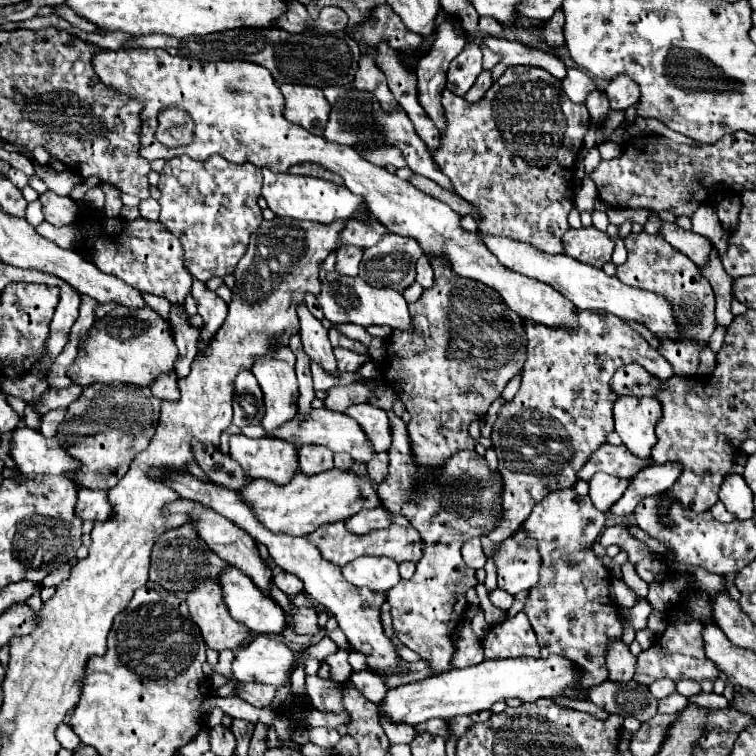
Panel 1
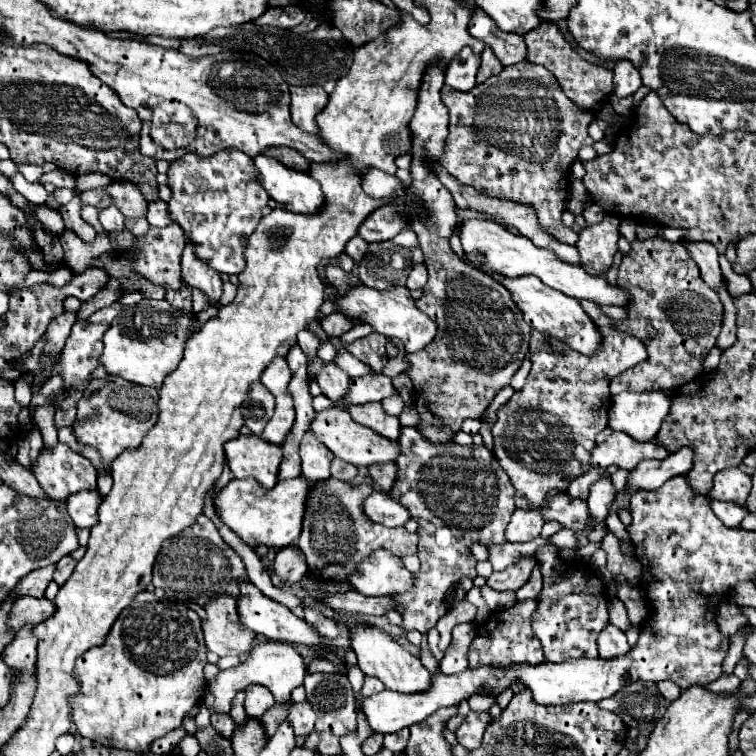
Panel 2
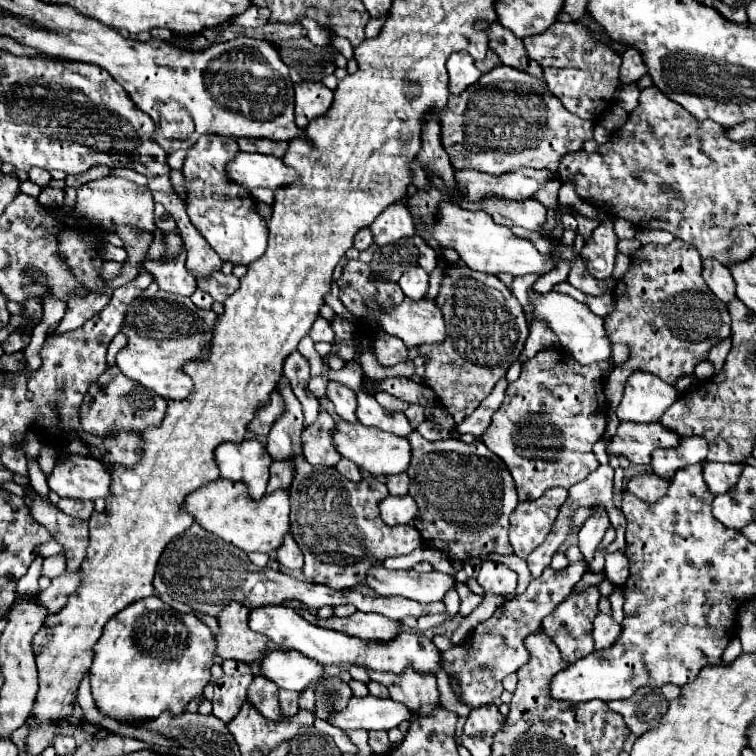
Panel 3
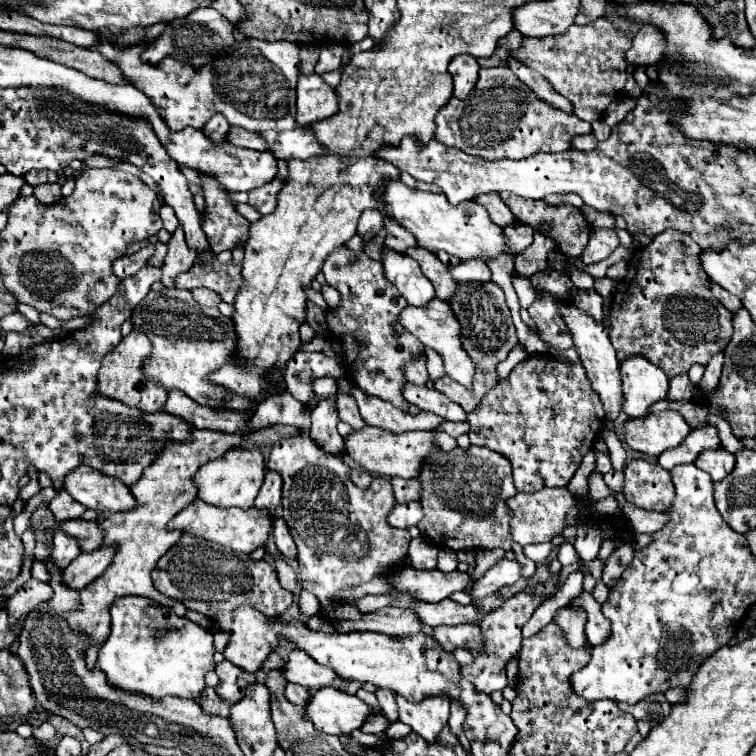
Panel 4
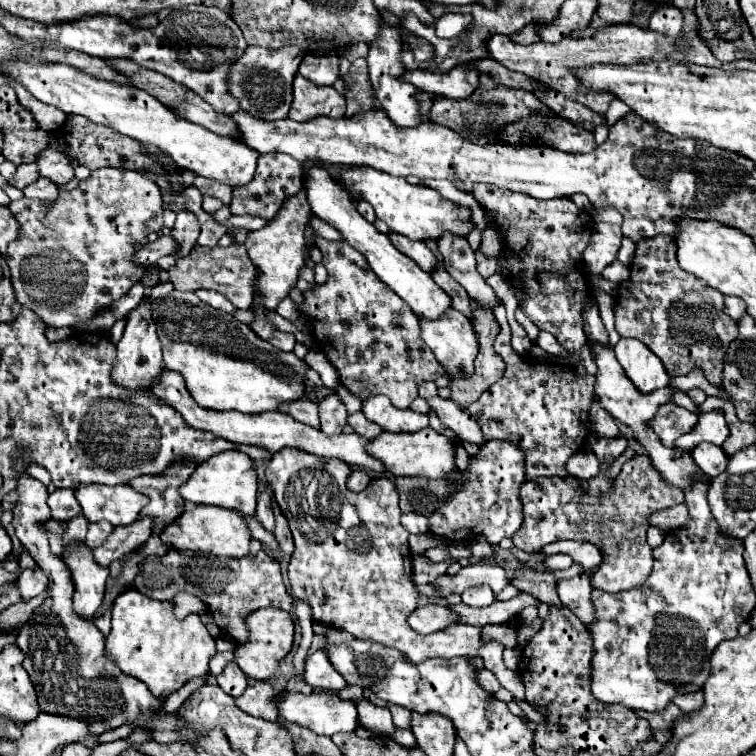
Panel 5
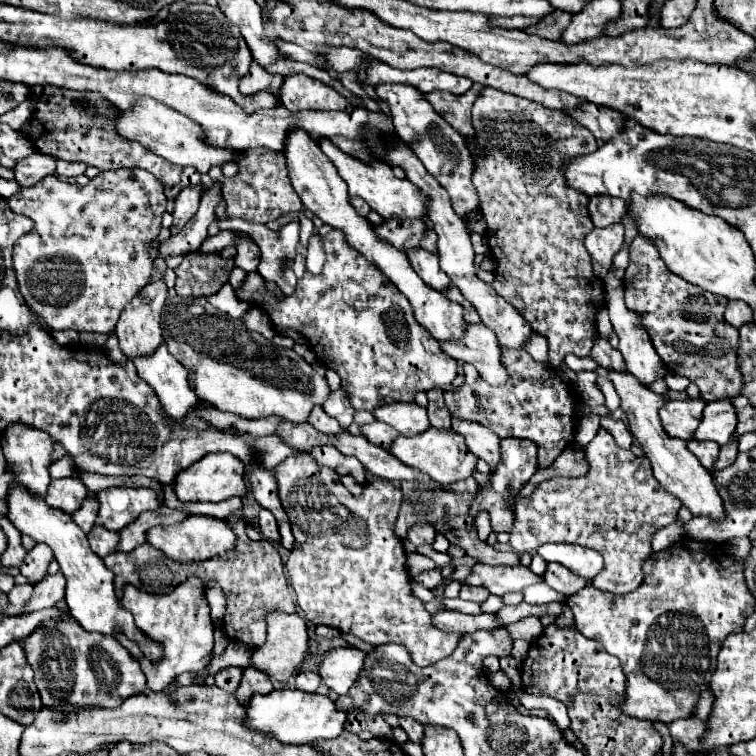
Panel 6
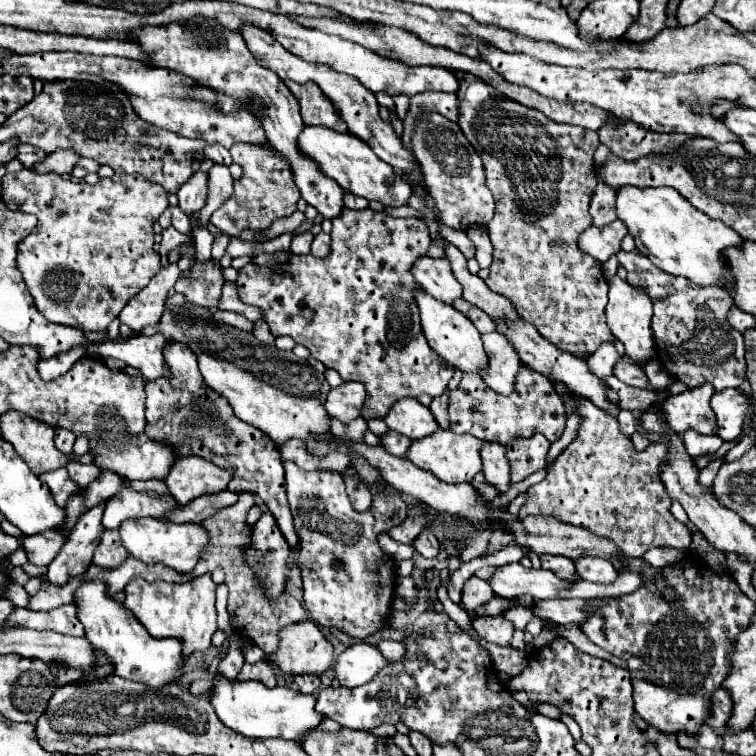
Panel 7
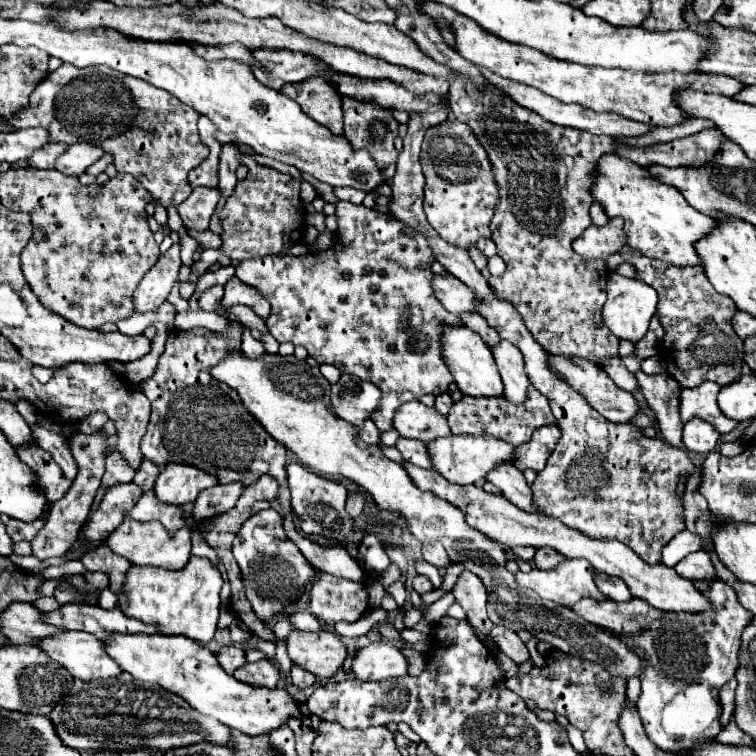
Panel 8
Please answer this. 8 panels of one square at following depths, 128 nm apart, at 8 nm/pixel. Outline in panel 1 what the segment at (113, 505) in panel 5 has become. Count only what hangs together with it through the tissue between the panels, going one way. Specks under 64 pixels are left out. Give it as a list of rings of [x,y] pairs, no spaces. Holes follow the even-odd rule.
[[[16,428],[10,438],[10,458],[26,476],[66,474],[78,470],[78,460],[68,456],[58,438],[46,438],[30,428]]]

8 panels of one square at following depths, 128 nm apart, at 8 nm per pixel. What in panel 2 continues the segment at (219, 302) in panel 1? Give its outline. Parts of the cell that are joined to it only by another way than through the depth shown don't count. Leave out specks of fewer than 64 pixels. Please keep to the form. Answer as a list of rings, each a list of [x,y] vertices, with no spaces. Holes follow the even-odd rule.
[[[190,242],[186,244],[184,256],[182,256],[182,278],[188,286],[198,288],[202,294],[206,294],[212,306],[218,306],[218,300],[222,296],[220,274],[208,268],[202,260],[194,256],[194,246]]]

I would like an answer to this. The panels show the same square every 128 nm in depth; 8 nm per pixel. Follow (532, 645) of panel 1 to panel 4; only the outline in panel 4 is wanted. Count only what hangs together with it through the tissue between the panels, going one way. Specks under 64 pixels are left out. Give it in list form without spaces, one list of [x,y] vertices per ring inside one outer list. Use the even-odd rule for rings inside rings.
[[[540,564],[534,572],[534,576],[528,580],[526,588],[516,594],[514,598],[506,600],[500,608],[490,610],[486,616],[482,616],[482,620],[478,622],[480,630],[482,630],[482,652],[472,652],[474,662],[470,666],[462,666],[462,676],[466,680],[470,680],[476,688],[476,692],[484,692],[484,694],[492,694],[494,690],[504,690],[506,688],[506,664],[518,656],[520,646],[522,646],[522,626],[530,620],[530,616],[534,614],[534,610],[556,592],[556,586],[560,582],[560,574],[552,574],[548,564]],[[542,584],[544,586],[544,594],[536,596],[534,588]],[[450,700],[450,720],[448,720],[448,724],[450,724],[450,730],[452,730],[456,736],[462,734],[462,722],[464,722],[464,716],[466,716],[464,708],[462,708],[458,702]]]

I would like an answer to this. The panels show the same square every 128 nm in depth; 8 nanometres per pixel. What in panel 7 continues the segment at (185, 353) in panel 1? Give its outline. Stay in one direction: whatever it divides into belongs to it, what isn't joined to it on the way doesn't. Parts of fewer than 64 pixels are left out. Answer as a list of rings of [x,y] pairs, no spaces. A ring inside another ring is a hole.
[[[196,172],[180,190],[178,190],[178,208],[184,214],[192,214],[198,212],[202,208],[202,204],[206,202],[206,180],[208,174],[206,172]]]

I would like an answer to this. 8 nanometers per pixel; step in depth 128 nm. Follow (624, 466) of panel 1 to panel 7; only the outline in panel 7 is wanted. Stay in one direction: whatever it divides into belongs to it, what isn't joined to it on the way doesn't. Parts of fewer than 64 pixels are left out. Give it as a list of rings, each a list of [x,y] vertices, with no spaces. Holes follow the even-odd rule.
[[[704,384],[700,388],[692,388],[682,394],[666,398],[666,402],[662,404],[662,410],[666,412],[666,424],[676,434],[686,432],[688,428],[702,434],[714,434],[716,416],[710,408],[712,394],[714,388],[710,388],[710,384]]]

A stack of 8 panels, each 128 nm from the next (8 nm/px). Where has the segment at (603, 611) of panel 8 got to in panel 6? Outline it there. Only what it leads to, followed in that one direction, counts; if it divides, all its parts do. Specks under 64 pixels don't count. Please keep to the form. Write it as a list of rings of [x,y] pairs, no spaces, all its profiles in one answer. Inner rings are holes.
[[[526,602],[518,604],[518,606],[502,606],[494,616],[498,616],[498,620],[504,622],[504,626],[520,620],[520,618],[526,618],[526,616],[546,616],[546,614],[554,614],[558,616],[562,612],[562,602],[550,602],[550,604],[540,604],[540,606],[530,606]]]

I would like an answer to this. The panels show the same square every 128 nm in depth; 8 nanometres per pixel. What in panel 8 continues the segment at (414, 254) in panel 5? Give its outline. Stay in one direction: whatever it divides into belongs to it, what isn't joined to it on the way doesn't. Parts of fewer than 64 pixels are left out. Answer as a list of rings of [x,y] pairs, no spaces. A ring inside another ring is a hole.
[[[448,272],[432,276],[432,290],[448,312],[452,314],[476,312],[474,292],[466,284],[462,284],[458,278],[450,276]]]

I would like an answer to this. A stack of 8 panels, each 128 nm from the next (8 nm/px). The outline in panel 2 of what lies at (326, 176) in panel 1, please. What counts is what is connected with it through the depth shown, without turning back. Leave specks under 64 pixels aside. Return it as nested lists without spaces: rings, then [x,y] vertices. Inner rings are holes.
[[[268,148],[264,154],[280,160],[282,164],[286,164],[288,168],[294,168],[298,172],[308,172],[308,168],[310,168],[310,162],[304,160],[304,156],[300,156],[298,152],[290,150],[290,148]]]

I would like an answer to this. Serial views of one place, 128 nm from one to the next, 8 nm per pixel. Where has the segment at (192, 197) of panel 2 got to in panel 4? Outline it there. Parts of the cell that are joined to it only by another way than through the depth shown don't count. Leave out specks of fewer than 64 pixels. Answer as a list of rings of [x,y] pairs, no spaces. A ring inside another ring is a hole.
[[[222,114],[212,116],[210,122],[204,126],[206,136],[210,136],[210,140],[214,140],[214,144],[226,144],[226,132],[228,132],[228,122]],[[222,184],[204,186],[204,212],[202,230],[210,242],[214,254],[222,250],[234,250],[246,246],[250,222],[236,210],[236,202],[230,200],[228,190]]]

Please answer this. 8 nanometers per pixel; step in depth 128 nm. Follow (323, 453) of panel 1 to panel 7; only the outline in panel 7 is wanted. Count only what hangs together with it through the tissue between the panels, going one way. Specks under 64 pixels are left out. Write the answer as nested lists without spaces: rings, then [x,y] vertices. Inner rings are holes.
[[[344,382],[328,392],[328,400],[324,406],[332,418],[338,418],[344,424],[348,424],[350,420],[360,416],[364,400],[366,400],[366,388],[360,382]]]

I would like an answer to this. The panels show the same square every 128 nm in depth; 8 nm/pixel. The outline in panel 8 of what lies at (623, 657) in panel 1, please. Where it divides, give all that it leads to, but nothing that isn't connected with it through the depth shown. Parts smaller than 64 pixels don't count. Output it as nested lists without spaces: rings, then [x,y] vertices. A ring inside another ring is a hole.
[[[538,548],[536,556],[534,556],[534,564],[544,570],[552,570],[562,560],[564,560],[564,556],[560,552],[554,552],[552,548]]]

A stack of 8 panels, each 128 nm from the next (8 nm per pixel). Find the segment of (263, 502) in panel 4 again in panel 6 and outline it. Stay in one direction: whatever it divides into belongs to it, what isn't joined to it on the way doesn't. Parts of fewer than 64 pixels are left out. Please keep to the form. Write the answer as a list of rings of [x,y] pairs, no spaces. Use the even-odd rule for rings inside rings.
[[[264,508],[260,510],[258,514],[258,524],[260,524],[260,532],[264,538],[268,538],[270,542],[278,542],[278,526],[276,526],[276,520],[272,516],[272,512],[266,512]]]

